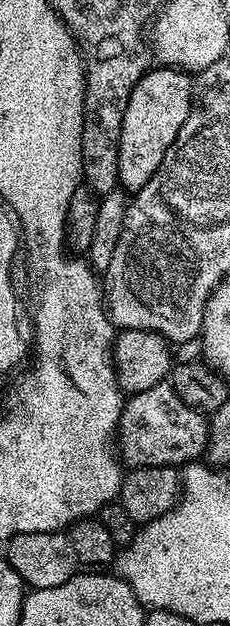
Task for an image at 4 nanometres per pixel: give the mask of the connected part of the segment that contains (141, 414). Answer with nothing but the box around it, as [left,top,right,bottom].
[114,382,209,468]

